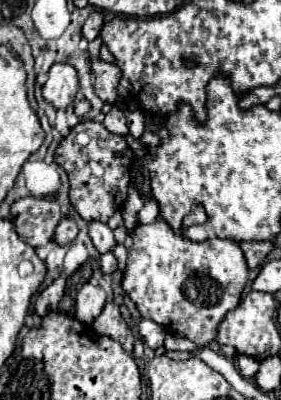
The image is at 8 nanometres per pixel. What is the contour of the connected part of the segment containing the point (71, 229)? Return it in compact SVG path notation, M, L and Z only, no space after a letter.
M62 217L60 223L58 223L58 227L56 227L56 231L54 231L54 241L58 245L68 245L68 243L74 241L76 233L78 233L76 221L72 217Z

